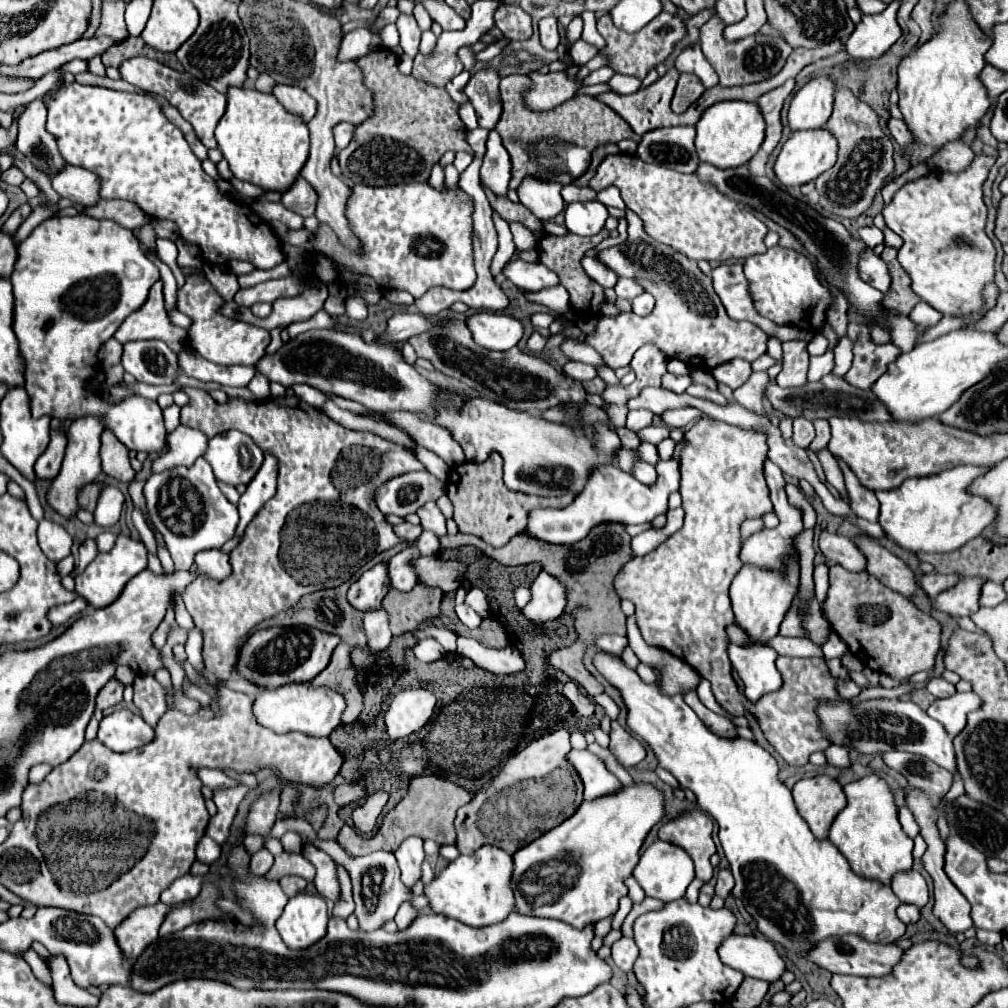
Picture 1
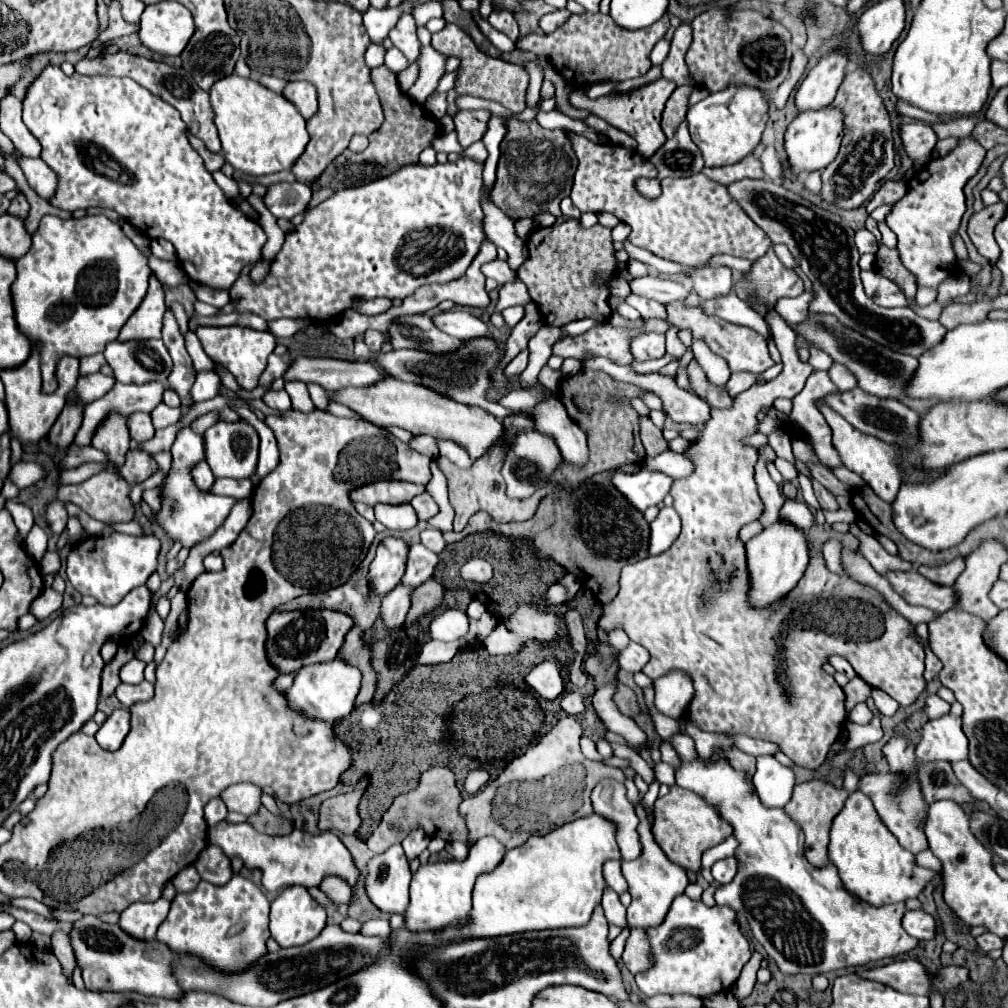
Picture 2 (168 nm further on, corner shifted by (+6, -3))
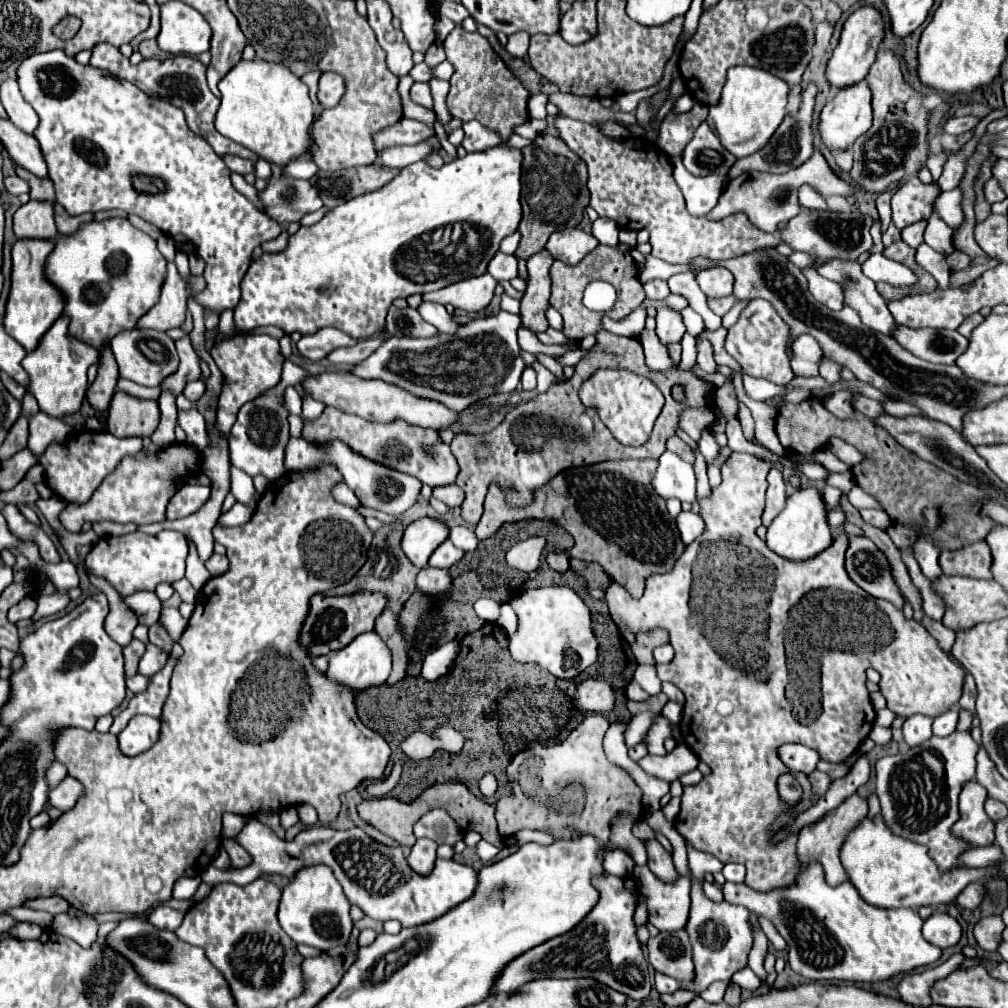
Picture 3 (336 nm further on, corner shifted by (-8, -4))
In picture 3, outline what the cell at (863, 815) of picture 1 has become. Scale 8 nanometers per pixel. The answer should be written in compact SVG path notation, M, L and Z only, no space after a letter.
M880 816L864 818L846 838L842 846L842 864L848 880L854 884L858 894L876 908L920 908L952 902L966 884L982 878L992 878L996 868L962 868L942 874L934 860L928 858L926 846L896 838Z

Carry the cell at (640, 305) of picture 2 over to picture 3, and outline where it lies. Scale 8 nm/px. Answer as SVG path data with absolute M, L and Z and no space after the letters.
M658 278L656 280L648 280L644 284L644 292L646 292L646 298L650 298L650 300L664 300L670 294L668 284L664 280L658 280Z

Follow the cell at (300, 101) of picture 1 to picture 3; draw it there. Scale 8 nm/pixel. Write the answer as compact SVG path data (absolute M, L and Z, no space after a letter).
M324 72L322 74L318 98L320 98L324 108L336 106L344 92L346 92L346 82L344 82L344 78L340 74L334 74L334 72Z

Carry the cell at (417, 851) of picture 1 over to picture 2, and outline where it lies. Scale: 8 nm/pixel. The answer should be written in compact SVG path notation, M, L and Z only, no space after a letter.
M414 829L404 841L402 841L402 847L404 847L404 853L408 857L408 861L416 859L426 847L428 847L430 839L426 837L426 833L422 829Z

